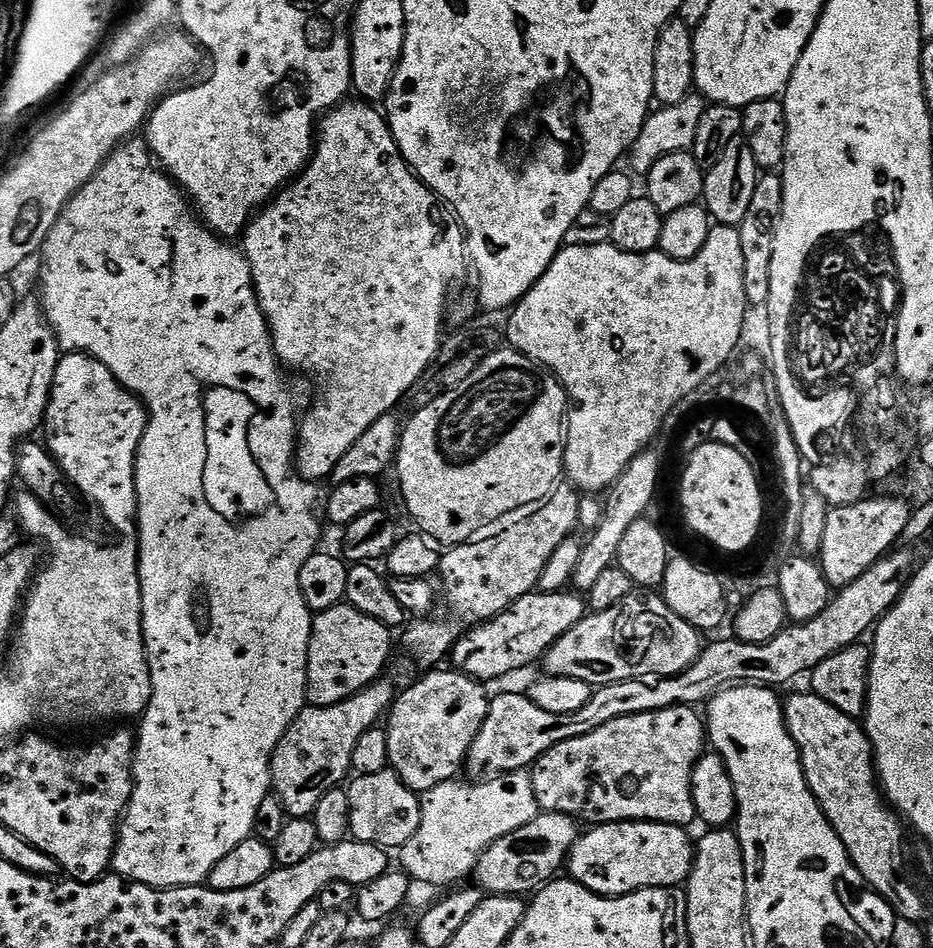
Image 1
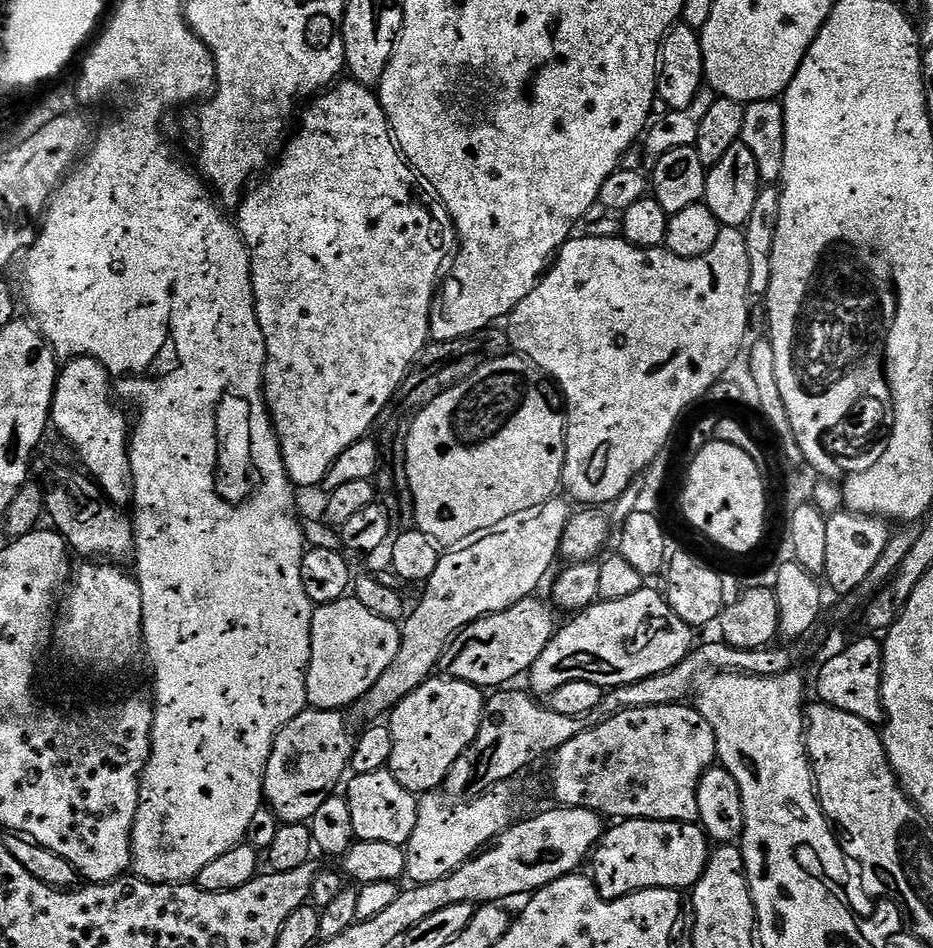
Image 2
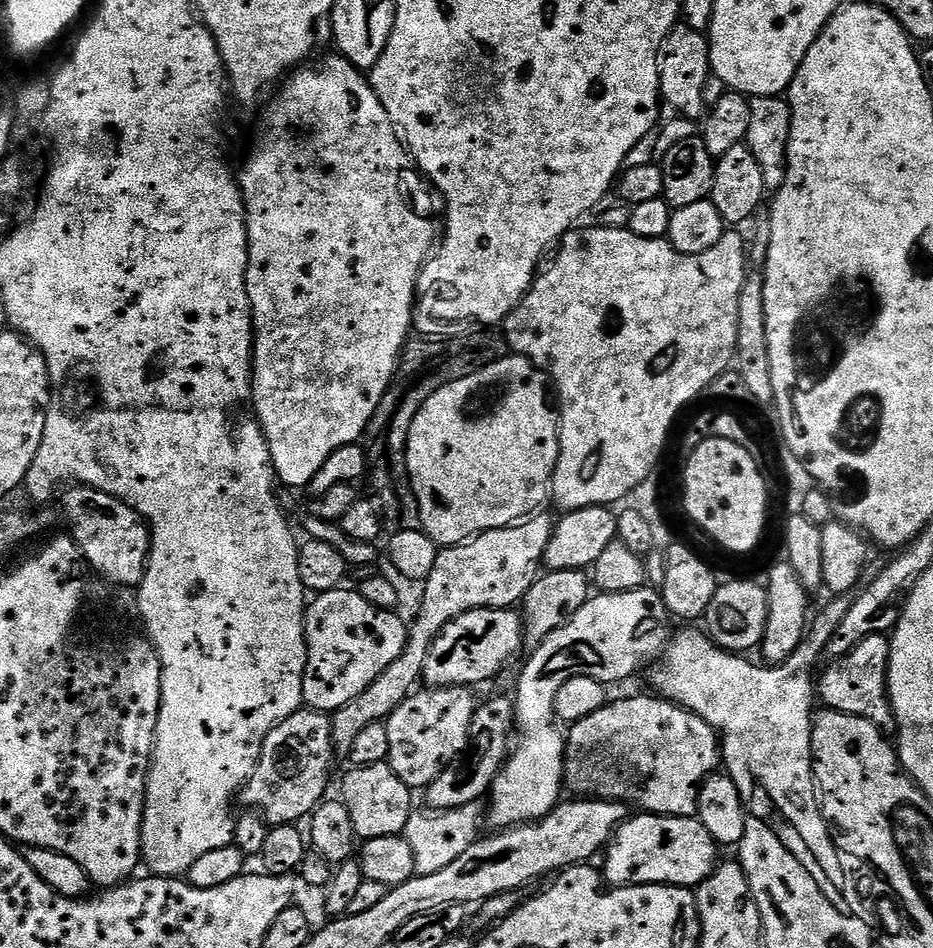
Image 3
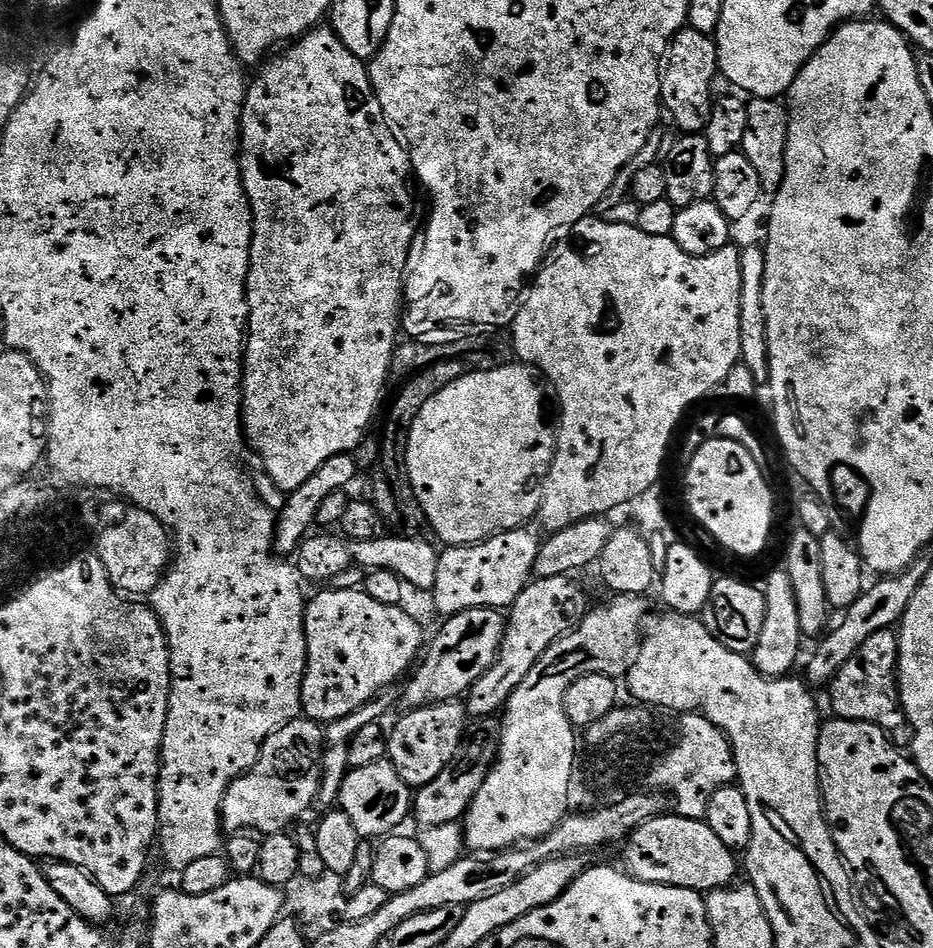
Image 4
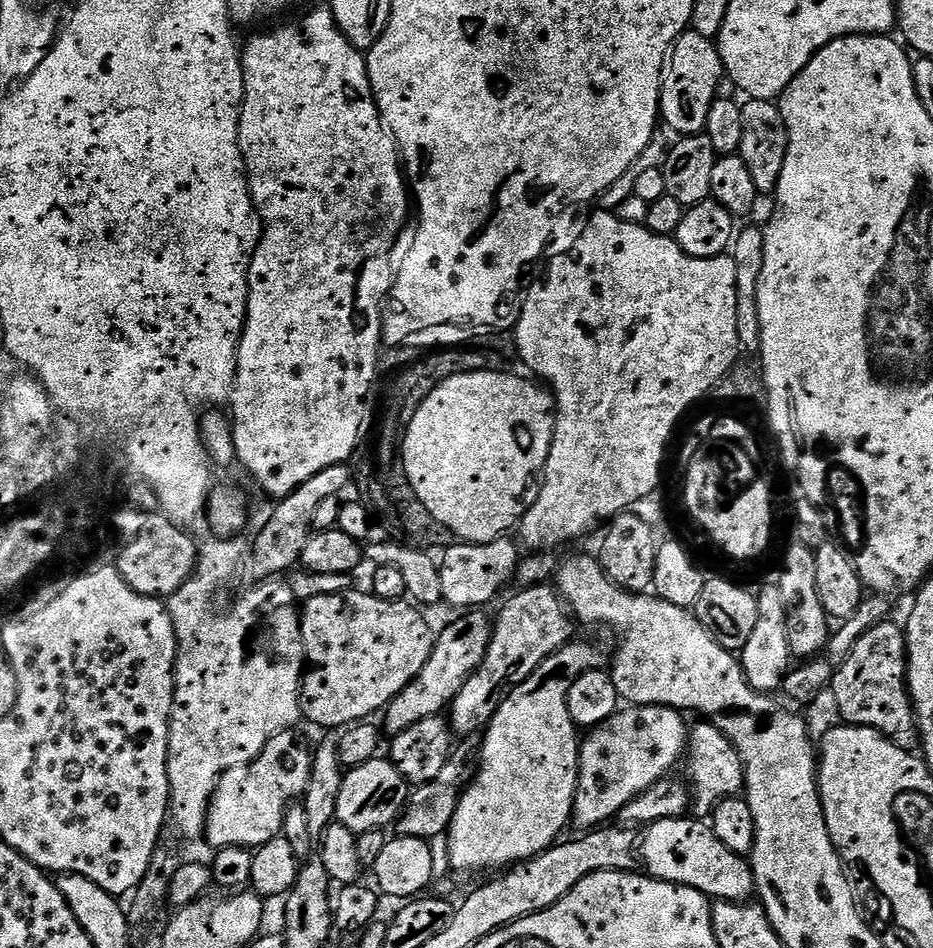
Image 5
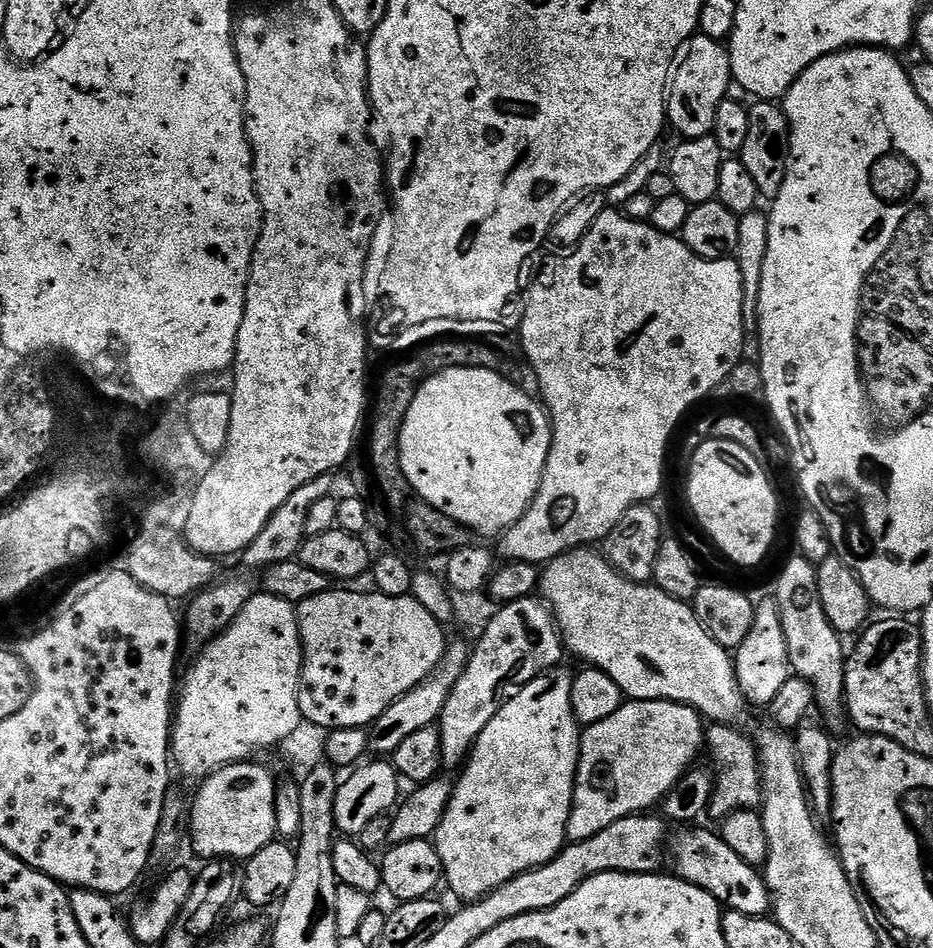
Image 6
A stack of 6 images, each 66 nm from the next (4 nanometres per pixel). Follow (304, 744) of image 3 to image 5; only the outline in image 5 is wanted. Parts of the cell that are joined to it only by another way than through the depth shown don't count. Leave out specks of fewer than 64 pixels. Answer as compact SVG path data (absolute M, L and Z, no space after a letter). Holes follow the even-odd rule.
M292 730L279 732L277 736L270 738L270 742L261 750L257 760L231 768L221 774L214 794L208 802L208 817L204 823L204 836L213 844L213 849L240 847L255 850L283 833L284 816L293 801L303 797L310 782L310 770L312 769L312 752L308 750L303 752L300 749L296 734Z

